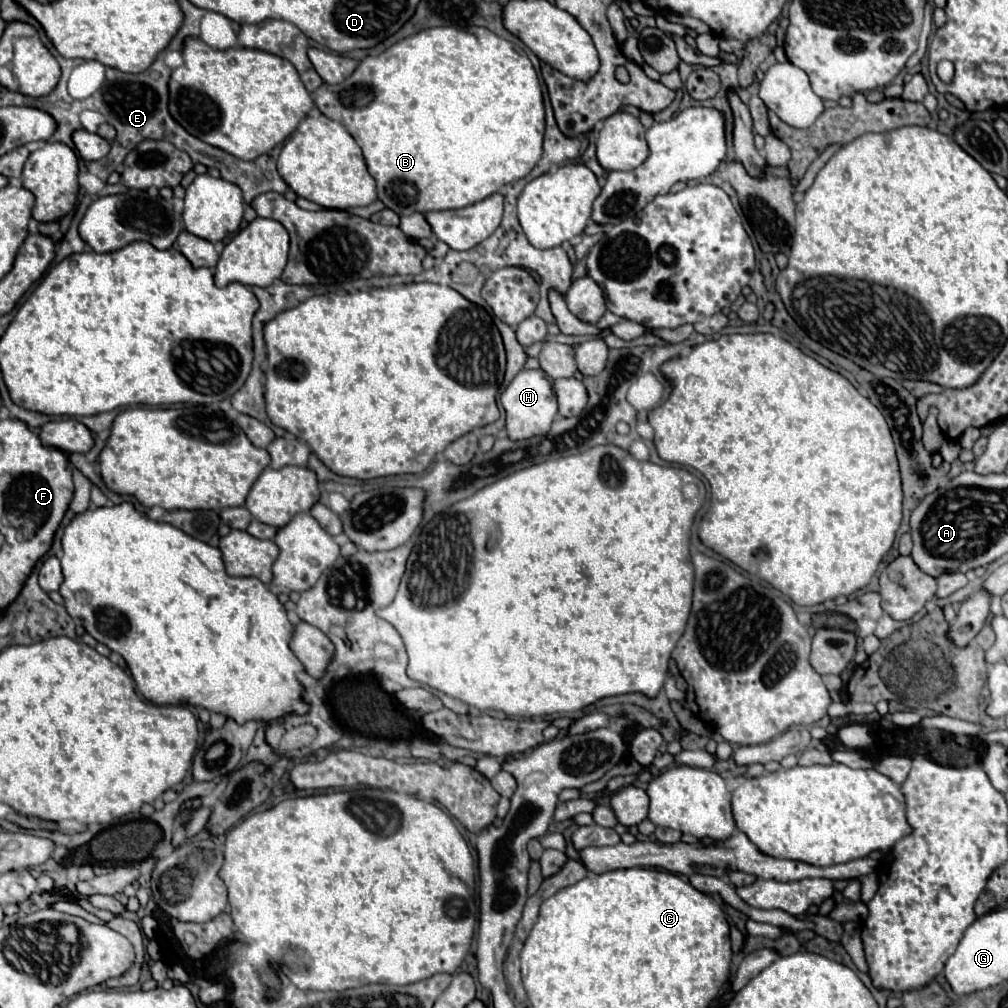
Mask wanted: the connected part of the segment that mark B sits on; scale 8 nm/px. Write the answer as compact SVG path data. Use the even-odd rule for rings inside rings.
M431 27L425 31L418 31L413 35L395 43L387 51L383 51L377 57L365 57L355 73L347 77L343 83L329 85L323 83L317 91L311 93L315 97L315 105L319 111L341 123L351 137L357 141L365 155L367 169L371 177L377 181L377 195L379 199L397 215L411 215L415 211L427 213L427 211L443 211L443 209L459 209L467 207L471 203L477 203L493 193L497 193L501 187L505 187L511 181L517 181L525 177L541 159L541 147L543 147L543 131L545 131L545 109L543 109L543 93L537 79L537 73L525 55L525 51L517 51L513 43L501 39L499 35L491 33L489 29L461 29L461 27Z

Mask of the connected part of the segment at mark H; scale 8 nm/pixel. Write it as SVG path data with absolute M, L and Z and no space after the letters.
M523 369L501 393L501 405L507 413L507 435L513 441L529 439L535 435L545 435L557 415L557 399L553 383L547 379L543 369Z

